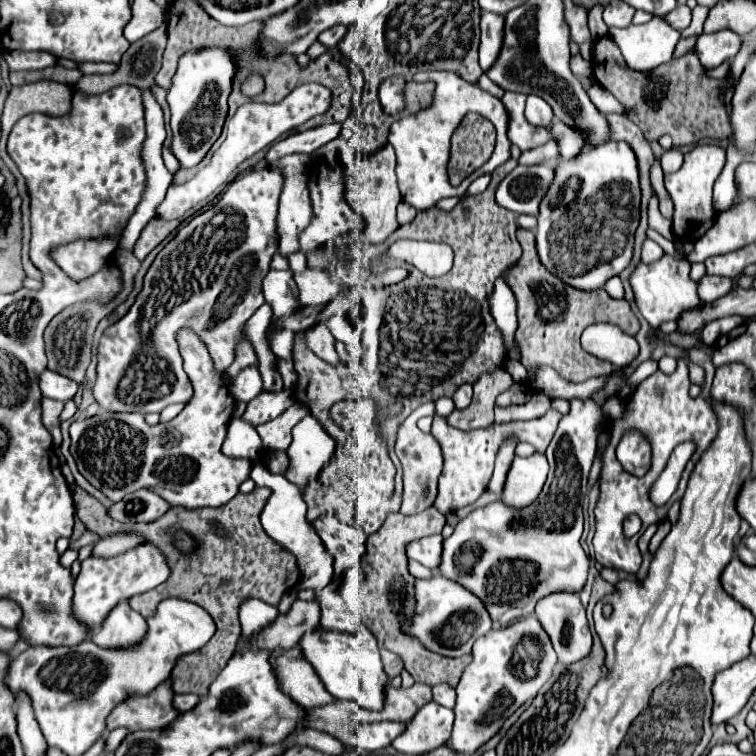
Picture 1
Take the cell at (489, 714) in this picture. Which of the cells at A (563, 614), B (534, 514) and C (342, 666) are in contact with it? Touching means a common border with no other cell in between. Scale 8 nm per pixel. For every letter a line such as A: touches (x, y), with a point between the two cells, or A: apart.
A: touches (546, 635)
B: touches (514, 621)
C: apart

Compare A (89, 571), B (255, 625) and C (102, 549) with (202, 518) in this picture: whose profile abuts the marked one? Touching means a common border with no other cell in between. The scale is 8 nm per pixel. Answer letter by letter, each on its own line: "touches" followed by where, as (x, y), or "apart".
A: touches (166, 563)
B: touches (240, 606)
C: touches (125, 533)

